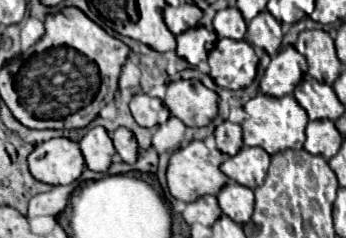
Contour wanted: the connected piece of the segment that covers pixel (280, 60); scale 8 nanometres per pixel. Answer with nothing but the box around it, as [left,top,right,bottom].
[260,45,306,97]

